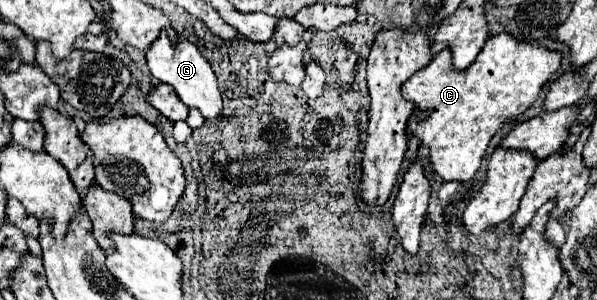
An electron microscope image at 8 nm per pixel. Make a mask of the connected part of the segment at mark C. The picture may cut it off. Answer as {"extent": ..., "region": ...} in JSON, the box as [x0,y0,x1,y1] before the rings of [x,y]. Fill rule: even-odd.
{"extent":[402,34,560,182],"region":[[[508,34],[488,38],[474,64],[466,70],[454,70],[450,50],[442,50],[426,68],[402,84],[402,96],[416,106],[406,124],[406,134],[428,148],[432,170],[444,182],[470,182],[482,164],[492,136],[532,106],[558,66],[560,52],[520,42]]]}

